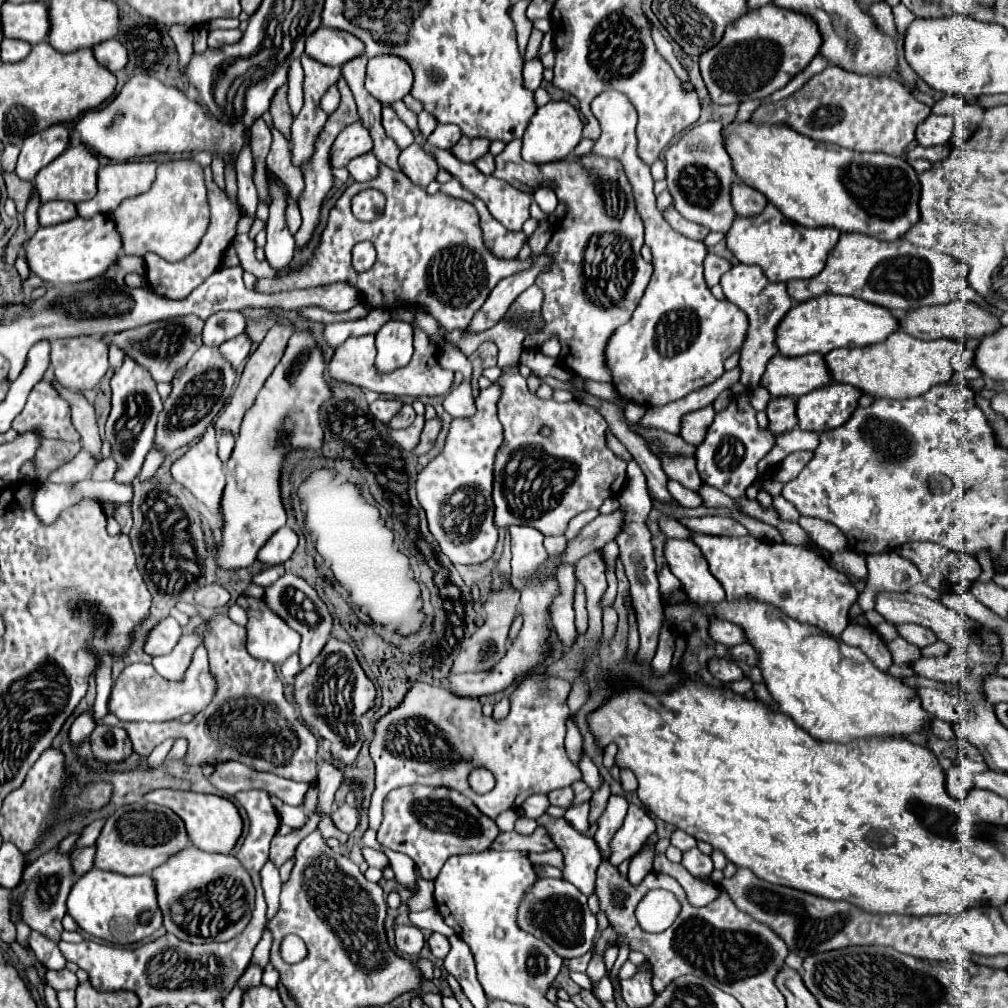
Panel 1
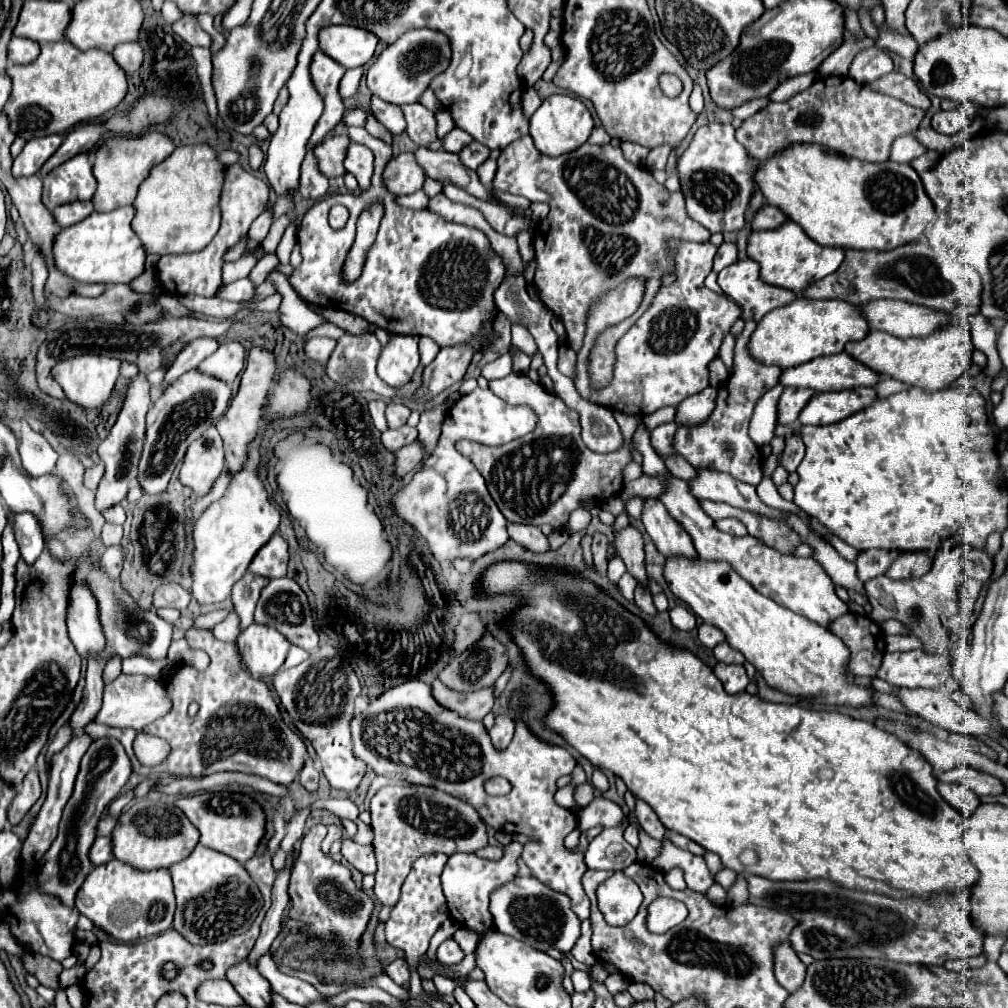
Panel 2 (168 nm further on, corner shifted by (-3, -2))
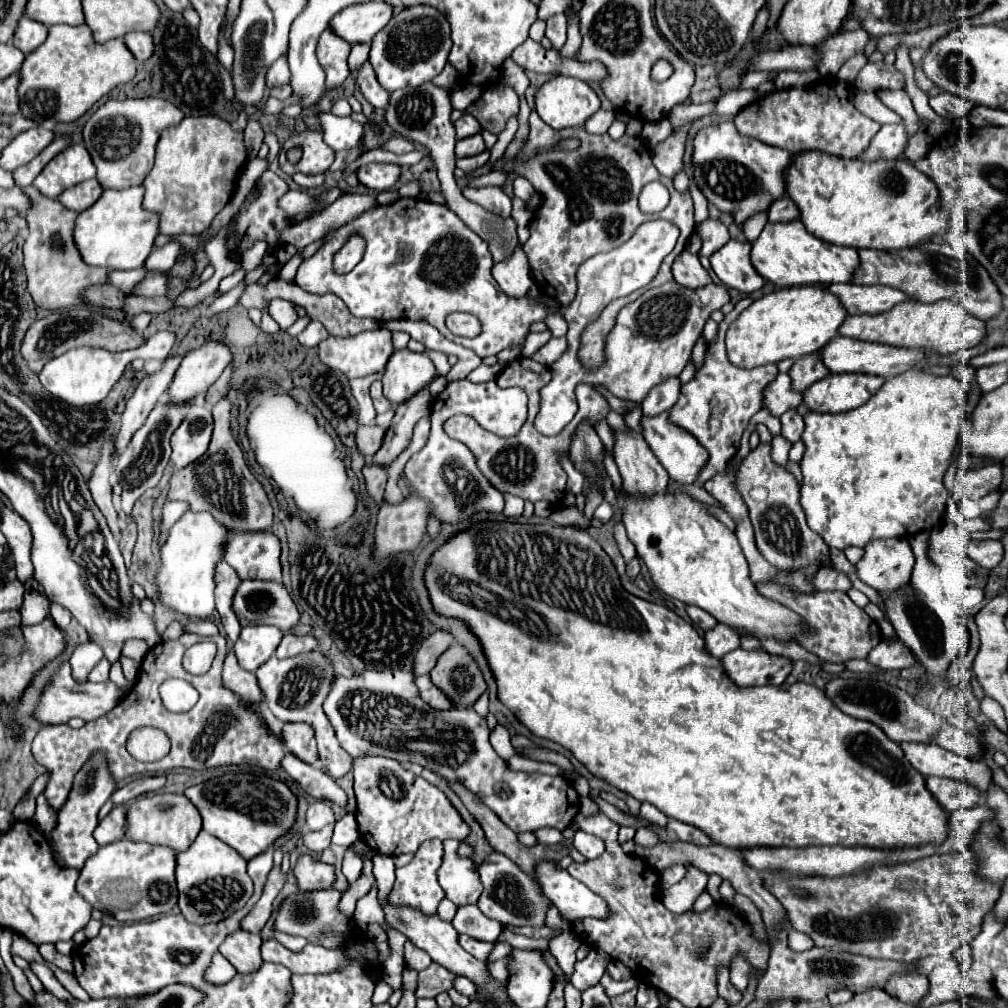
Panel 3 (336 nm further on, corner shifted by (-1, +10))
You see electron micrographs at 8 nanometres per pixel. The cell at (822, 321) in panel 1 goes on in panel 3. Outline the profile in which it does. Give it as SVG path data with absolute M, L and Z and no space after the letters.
M822 285L810 287L786 287L756 299L728 329L726 349L728 357L738 367L758 367L766 363L778 363L784 359L800 359L816 353L828 341L838 335L840 325L846 319L846 311L838 297L834 297Z

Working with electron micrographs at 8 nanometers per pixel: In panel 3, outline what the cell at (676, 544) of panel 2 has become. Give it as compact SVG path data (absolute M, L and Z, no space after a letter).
M614 431L614 435L614 461L626 489L630 489L630 493L658 493L658 489L666 489L670 477L646 445L644 437L634 431L630 431L630 435Z

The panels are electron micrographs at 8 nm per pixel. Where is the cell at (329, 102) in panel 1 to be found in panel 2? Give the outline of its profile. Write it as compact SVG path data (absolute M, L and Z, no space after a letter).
M354 67L354 69L348 69L346 75L342 77L340 81L340 95L346 99L346 97L352 97L356 91L358 91L358 85L360 85L360 77L362 77L362 67Z

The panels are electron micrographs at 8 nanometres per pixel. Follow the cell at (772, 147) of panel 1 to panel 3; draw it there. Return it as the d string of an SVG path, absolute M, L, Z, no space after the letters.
M802 151L790 157L790 165L784 171L786 193L800 209L800 219L810 233L826 243L836 243L854 249L906 249L920 245L922 241L944 233L948 215L942 209L934 209L938 201L938 187L920 173L910 161L862 161L844 159L818 151Z

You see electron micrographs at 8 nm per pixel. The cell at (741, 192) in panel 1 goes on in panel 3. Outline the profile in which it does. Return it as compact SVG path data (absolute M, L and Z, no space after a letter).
M786 195L780 197L780 201L774 201L768 209L768 221L792 221L798 217L800 217L798 207Z

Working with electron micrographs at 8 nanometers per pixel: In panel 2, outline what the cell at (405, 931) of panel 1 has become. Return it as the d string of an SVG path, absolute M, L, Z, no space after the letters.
M396 959L394 963L390 963L386 967L386 973L390 975L390 979L398 985L406 985L410 983L410 967L406 963L406 959Z

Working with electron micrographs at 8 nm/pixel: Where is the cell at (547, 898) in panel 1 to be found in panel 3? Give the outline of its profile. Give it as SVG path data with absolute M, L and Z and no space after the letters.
M492 853L482 865L480 865L480 881L484 885L484 891L478 899L478 909L490 917L500 921L502 925L512 927L544 927L546 925L546 913L552 907L552 901L542 893L542 885L530 877L528 873L522 873L514 861L510 861L502 853Z

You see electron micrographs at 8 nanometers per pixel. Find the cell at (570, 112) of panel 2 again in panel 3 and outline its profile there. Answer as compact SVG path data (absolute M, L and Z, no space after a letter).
M554 77L546 81L534 97L536 113L552 129L582 127L600 109L598 95L580 79Z

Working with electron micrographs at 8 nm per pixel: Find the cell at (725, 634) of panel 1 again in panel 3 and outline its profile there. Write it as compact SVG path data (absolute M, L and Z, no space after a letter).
M694 605L686 607L686 611L688 611L690 619L692 619L692 621L702 629L702 631L710 631L710 629L714 629L714 625L718 623L710 613L706 613L704 609L696 609Z

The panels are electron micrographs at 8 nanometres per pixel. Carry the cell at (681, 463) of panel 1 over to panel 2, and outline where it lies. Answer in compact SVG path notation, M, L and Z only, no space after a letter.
M674 421L662 423L662 425L658 425L658 427L652 429L652 435L650 435L652 437L652 447L656 449L658 455L666 457L666 455L676 453L672 449L672 433L674 433L674 429L676 429L676 423Z

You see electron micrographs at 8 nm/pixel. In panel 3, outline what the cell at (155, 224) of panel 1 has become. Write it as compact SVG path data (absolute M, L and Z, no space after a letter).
M214 115L184 117L176 127L168 127L156 145L154 167L142 183L146 191L142 207L158 213L160 233L198 235L230 201L244 161L242 131L234 131L230 123Z

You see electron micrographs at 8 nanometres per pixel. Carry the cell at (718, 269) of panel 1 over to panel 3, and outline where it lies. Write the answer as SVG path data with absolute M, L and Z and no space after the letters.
M714 219L698 225L696 233L702 237L700 255L706 255L706 257L716 253L720 247L724 247L730 241L730 233L728 233L726 225L722 225L720 221L714 221Z

